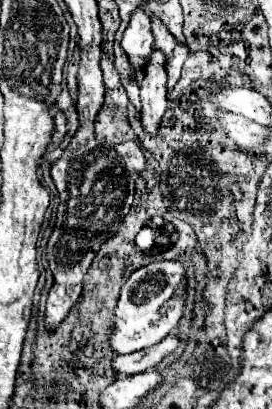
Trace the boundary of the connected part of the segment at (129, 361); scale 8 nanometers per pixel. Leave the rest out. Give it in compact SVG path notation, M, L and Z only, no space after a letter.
M168 335L164 341L148 347L148 349L112 357L112 371L116 375L120 375L120 373L122 375L134 375L134 373L142 373L142 371L154 369L168 353L172 353L180 345L182 343L176 339L176 335Z

